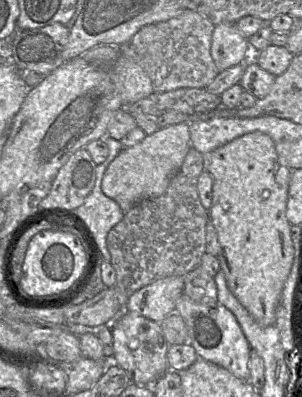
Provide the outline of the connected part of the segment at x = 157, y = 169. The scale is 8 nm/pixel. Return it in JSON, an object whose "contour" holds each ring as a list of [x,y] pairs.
{"contour":[[[188,123],[159,128],[136,145],[123,147],[103,175],[102,192],[117,202],[123,213],[141,200],[159,197],[180,169],[190,147]]]}

